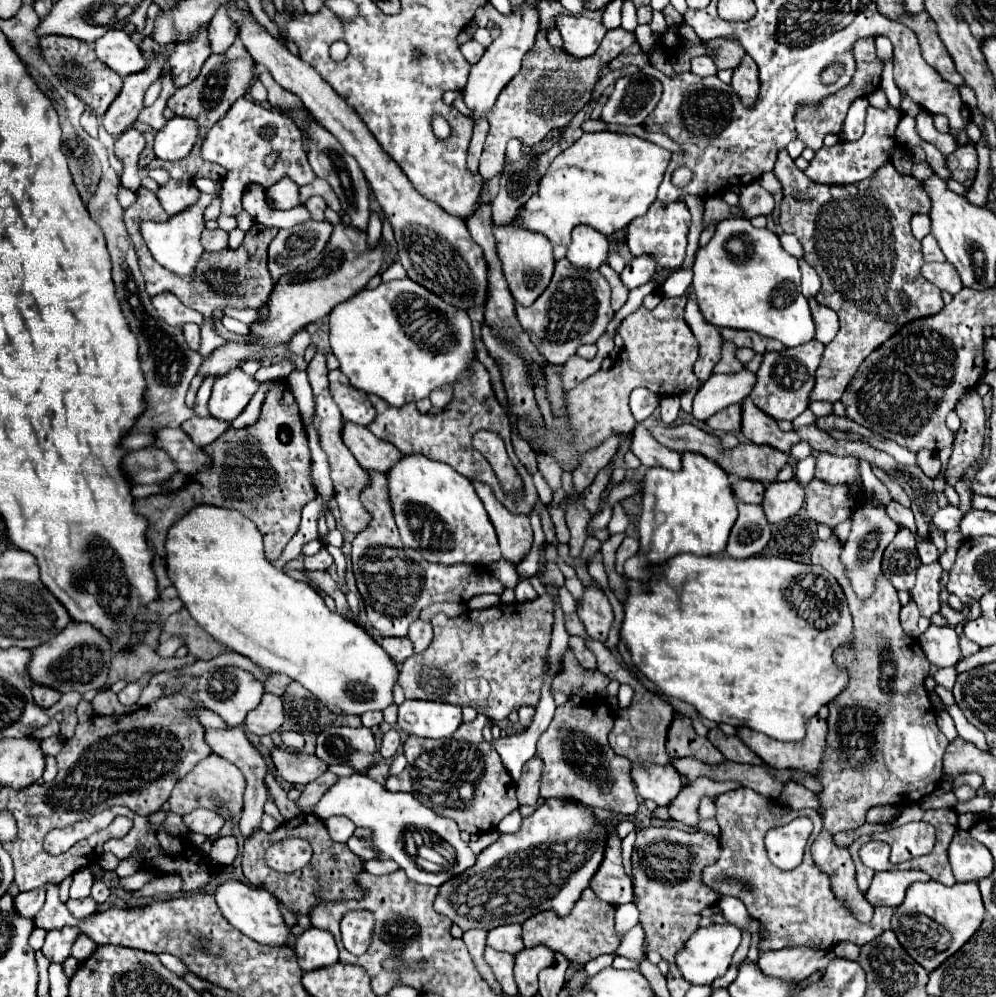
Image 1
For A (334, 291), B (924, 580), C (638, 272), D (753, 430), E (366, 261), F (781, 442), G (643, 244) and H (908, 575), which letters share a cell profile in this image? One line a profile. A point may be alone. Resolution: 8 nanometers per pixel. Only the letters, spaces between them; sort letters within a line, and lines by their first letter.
A E
B
C
D F
G
H

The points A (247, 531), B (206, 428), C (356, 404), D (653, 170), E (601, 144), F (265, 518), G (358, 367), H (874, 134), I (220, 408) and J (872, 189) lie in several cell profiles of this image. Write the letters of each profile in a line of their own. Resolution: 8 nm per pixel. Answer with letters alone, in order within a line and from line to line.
A
B
C
D E
F
G
H
I
J

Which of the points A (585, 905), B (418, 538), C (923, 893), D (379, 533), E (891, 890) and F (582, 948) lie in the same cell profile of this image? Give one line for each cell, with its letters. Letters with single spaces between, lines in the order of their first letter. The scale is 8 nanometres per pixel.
A F
B
C
D
E

